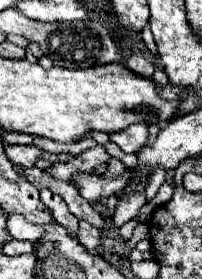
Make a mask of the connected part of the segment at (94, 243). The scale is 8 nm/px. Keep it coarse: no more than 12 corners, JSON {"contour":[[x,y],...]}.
{"contour":[[79,224],[79,242],[89,252],[101,246],[99,228]]}

